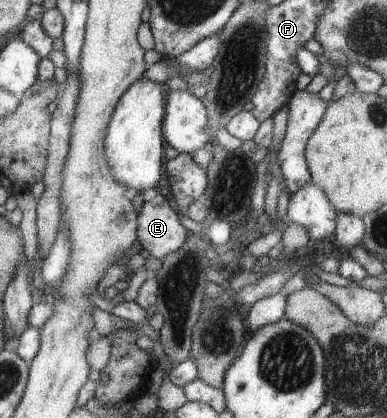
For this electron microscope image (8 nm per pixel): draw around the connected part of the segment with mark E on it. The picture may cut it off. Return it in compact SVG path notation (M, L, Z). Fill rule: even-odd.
M157 194L152 197L150 201L146 201L142 205L142 209L137 213L136 217L136 237L143 251L147 253L150 258L162 259L168 253L178 250L178 247L182 243L186 243L186 235L188 231L182 227L177 217L177 213L172 211L170 205L166 202L166 199Z

